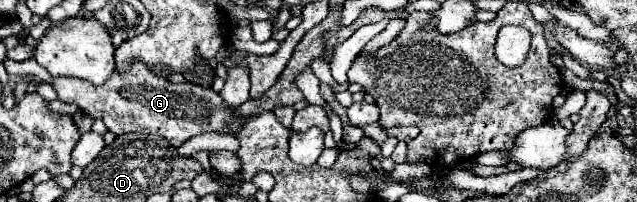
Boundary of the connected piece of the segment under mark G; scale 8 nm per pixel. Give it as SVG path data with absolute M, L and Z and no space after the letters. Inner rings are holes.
M133 62L127 74L119 74L115 70L103 86L93 86L79 78L51 78L51 86L55 88L59 100L75 104L87 114L97 108L97 120L103 120L109 132L157 134L175 148L185 144L191 136L203 132L231 132L227 122L235 112L223 104L221 96L213 92L213 88L203 88L197 84L173 84L167 78L149 74L141 62Z

